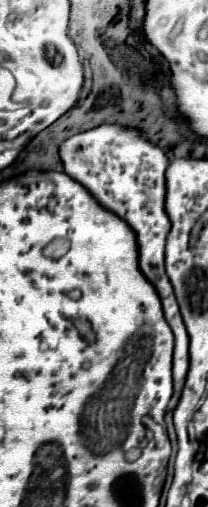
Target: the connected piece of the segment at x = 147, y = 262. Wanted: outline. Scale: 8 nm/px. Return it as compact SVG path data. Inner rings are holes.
M99 125L91 131L79 133L69 137L61 149L61 161L65 173L81 183L91 197L107 211L121 217L137 237L137 251L139 251L139 269L147 277L149 283L157 289L157 295L163 305L165 321L169 323L175 335L175 355L173 355L173 381L175 381L175 395L169 401L169 409L175 409L179 401L179 393L185 383L187 367L189 367L189 335L185 331L173 287L165 275L165 241L171 229L169 217L165 213L165 169L167 157L165 153L149 143L139 129L119 127L119 125Z

